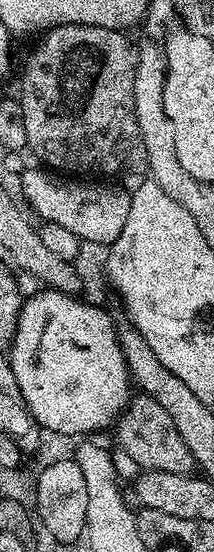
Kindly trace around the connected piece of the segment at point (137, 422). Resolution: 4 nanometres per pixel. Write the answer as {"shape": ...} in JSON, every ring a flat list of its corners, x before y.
{"shape":[[134,395,130,404,122,410,116,422,118,445,126,452,130,461,135,461,139,470,170,471,172,473,194,473,196,462,192,452,181,439,172,416,152,396]]}

